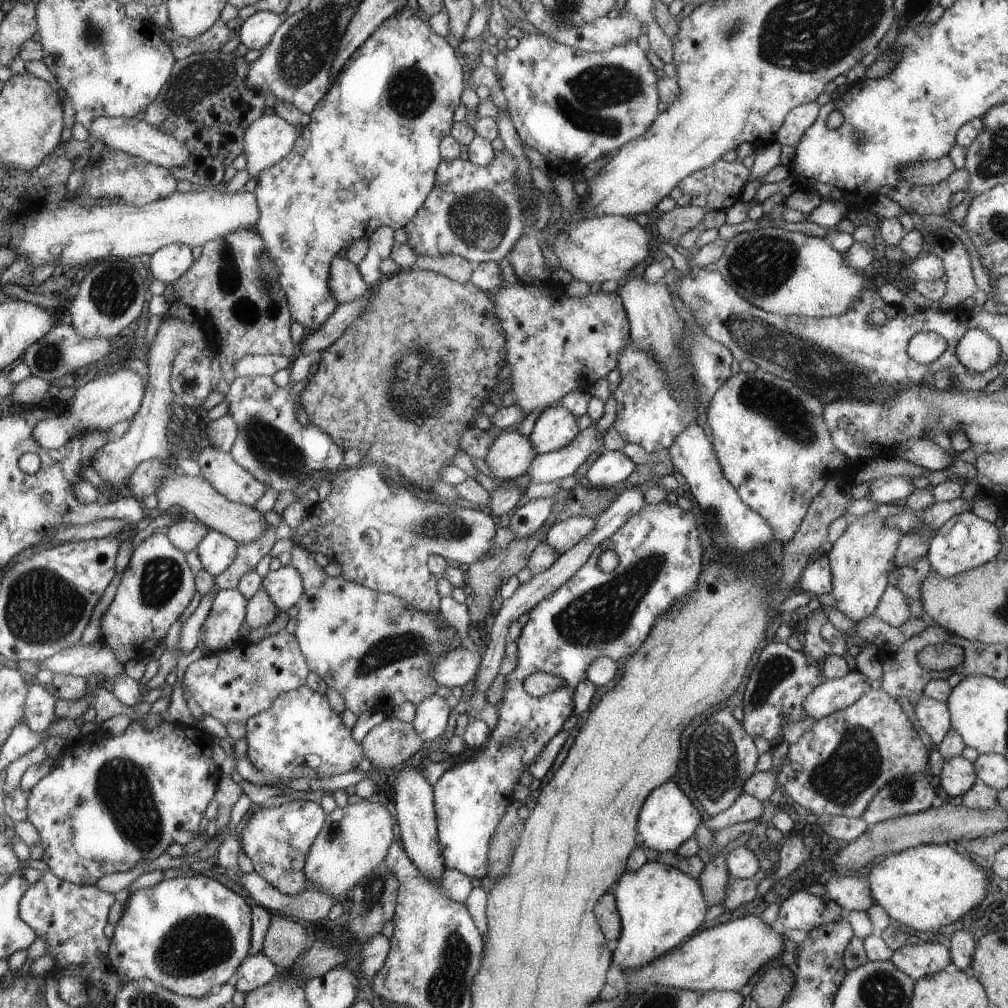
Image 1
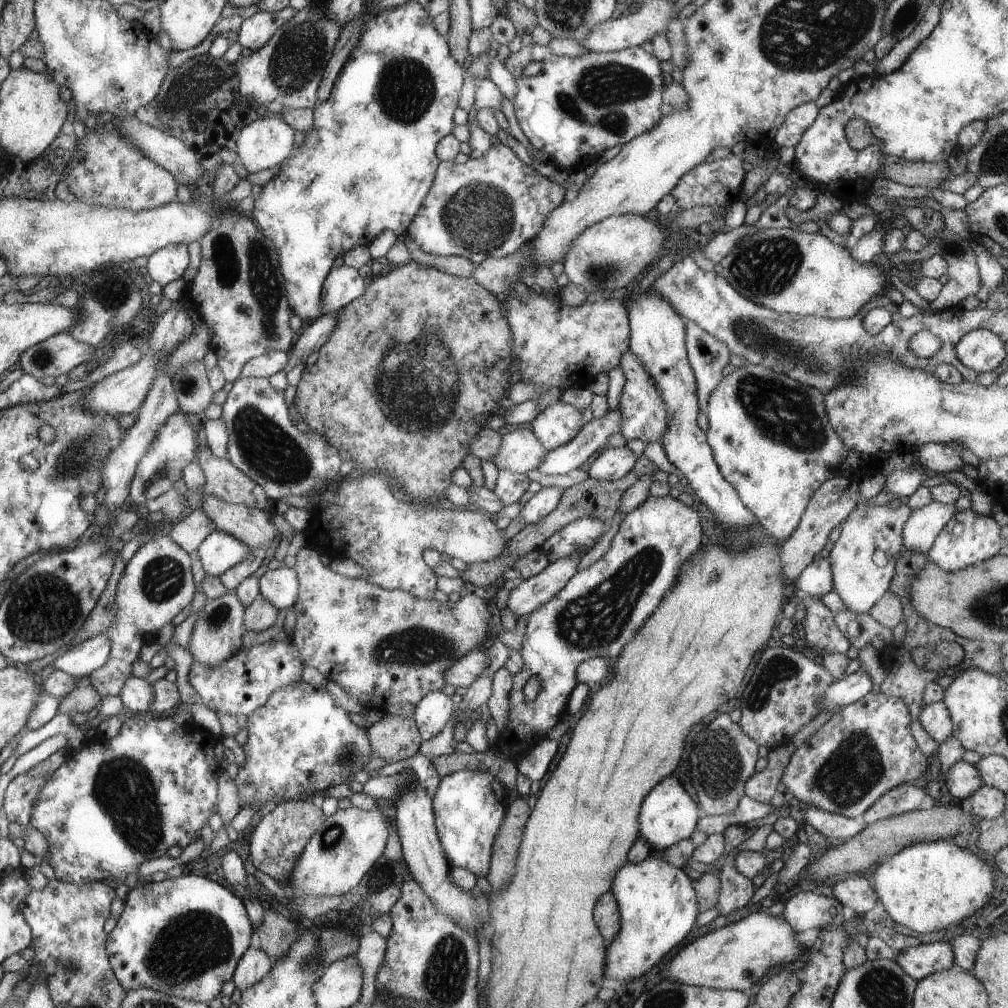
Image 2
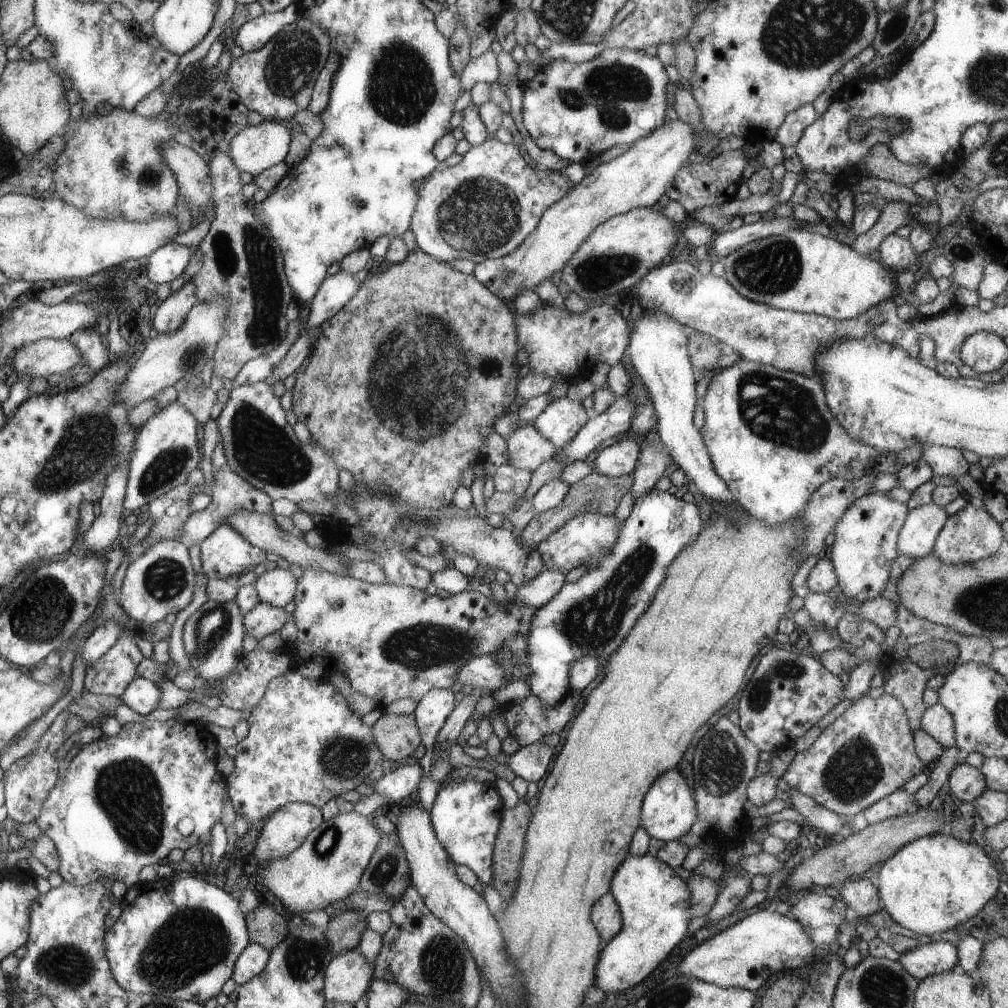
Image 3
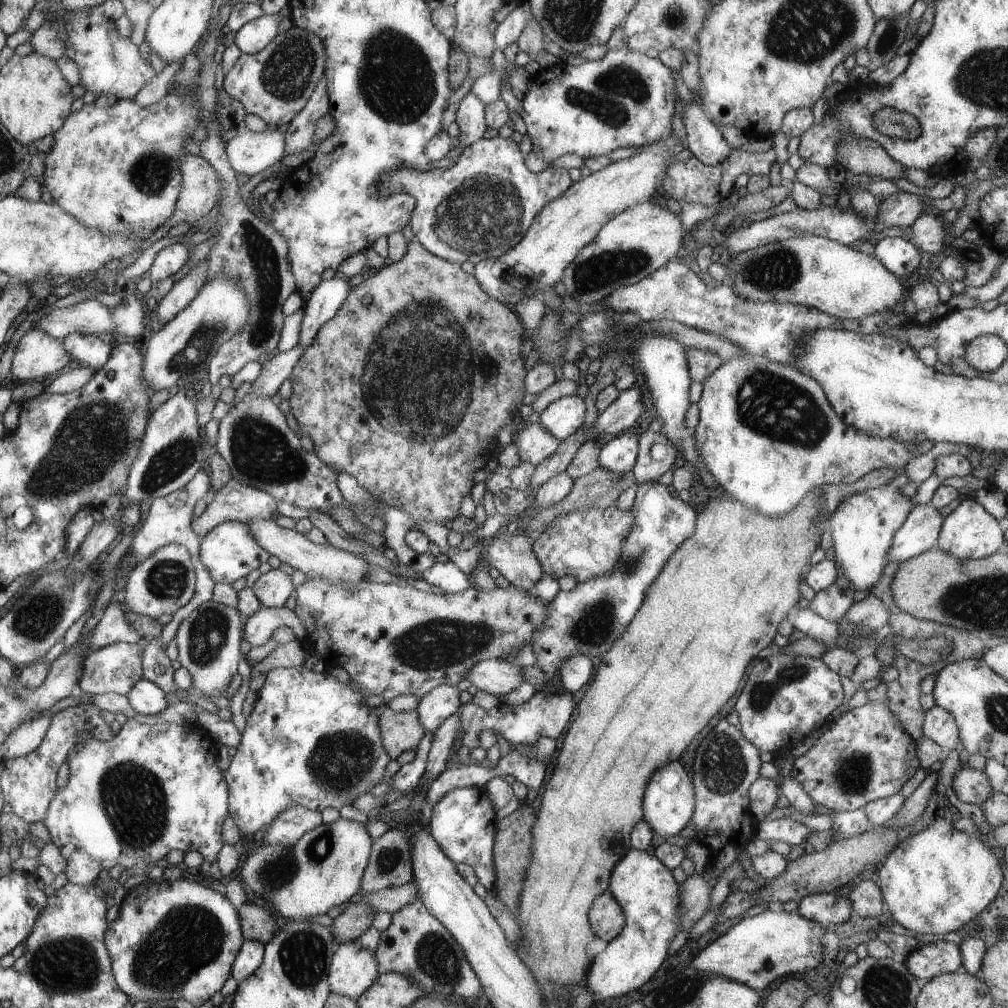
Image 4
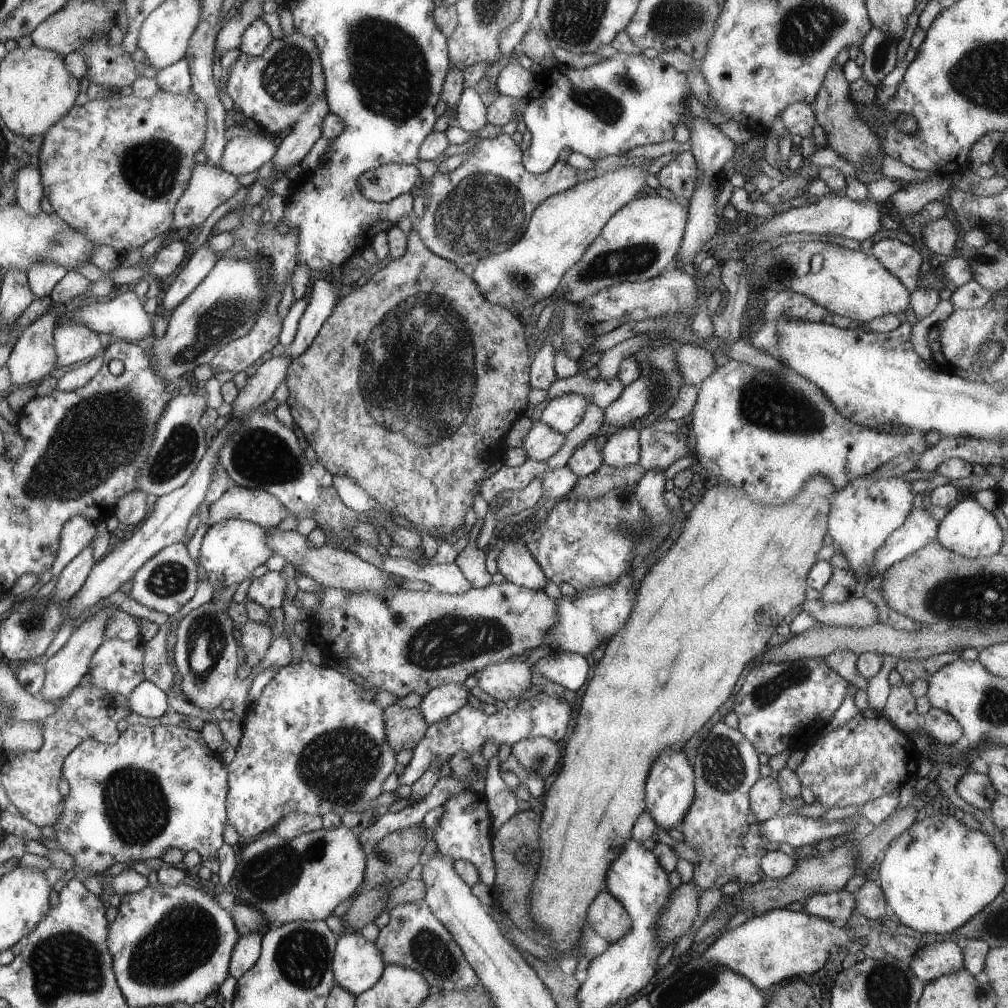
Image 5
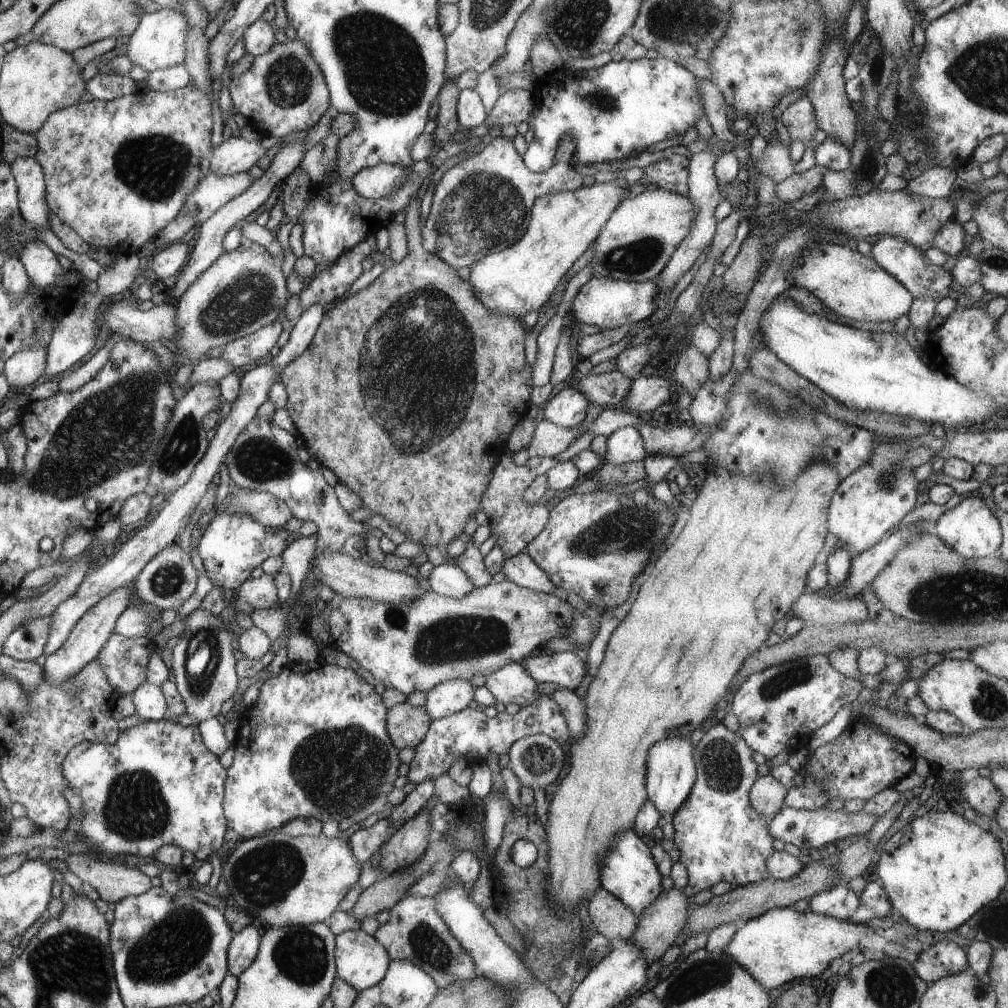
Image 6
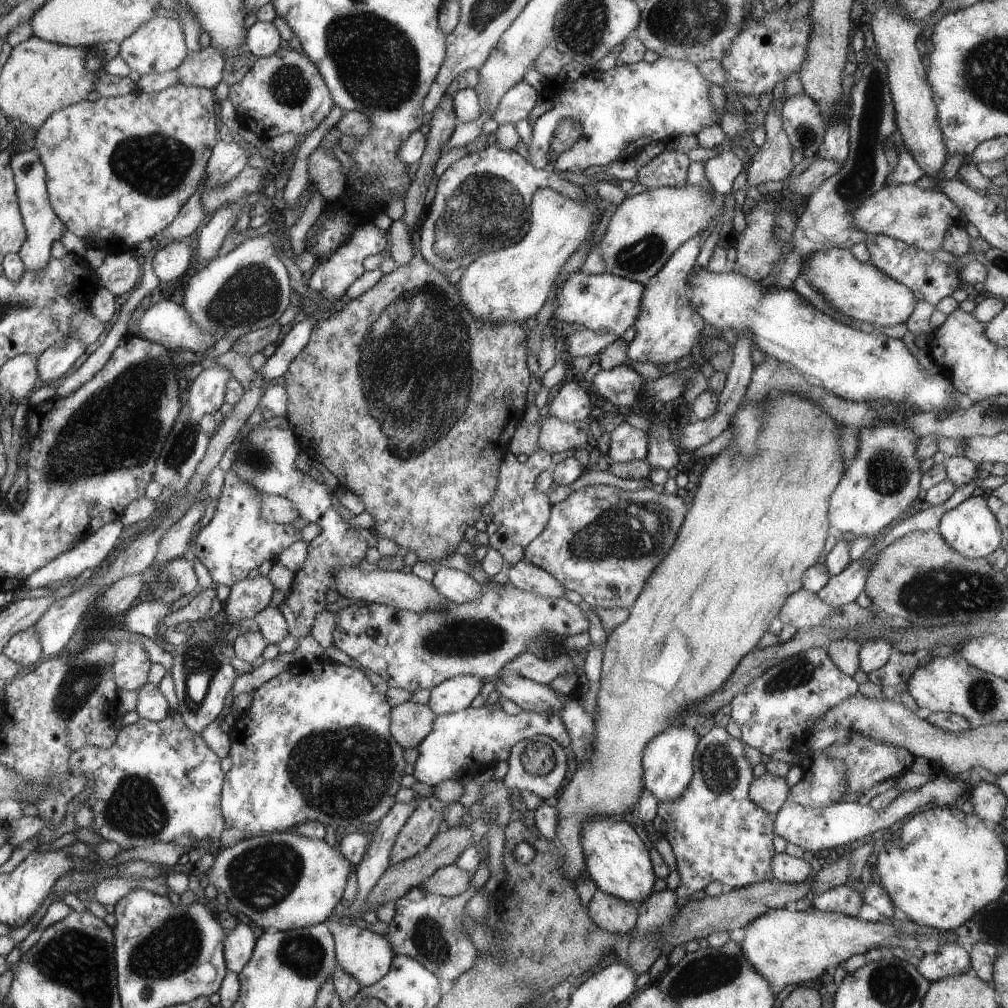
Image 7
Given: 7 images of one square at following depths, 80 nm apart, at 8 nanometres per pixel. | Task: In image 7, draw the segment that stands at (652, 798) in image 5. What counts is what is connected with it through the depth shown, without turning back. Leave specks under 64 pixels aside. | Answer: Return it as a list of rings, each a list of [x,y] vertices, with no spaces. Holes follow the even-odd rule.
[[[685,724],[668,728],[666,732],[650,740],[643,750],[643,786],[656,795],[662,801],[678,800],[686,790],[688,783],[694,774],[694,751],[699,739],[696,729],[689,728]]]

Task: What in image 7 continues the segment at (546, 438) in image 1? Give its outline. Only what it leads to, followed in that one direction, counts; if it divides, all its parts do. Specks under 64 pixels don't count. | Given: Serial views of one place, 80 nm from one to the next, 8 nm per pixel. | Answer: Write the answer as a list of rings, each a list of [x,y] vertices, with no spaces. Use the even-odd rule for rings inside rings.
[[[576,379],[567,381],[554,397],[549,399],[549,416],[558,417],[564,422],[591,419],[589,390]]]

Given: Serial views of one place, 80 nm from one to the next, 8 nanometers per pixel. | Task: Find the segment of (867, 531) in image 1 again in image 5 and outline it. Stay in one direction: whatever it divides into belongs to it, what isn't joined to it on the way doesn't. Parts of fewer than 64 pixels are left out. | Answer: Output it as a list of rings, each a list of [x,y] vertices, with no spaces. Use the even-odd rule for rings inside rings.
[[[874,472],[857,476],[844,488],[837,489],[828,515],[827,534],[834,539],[837,550],[848,560],[851,571],[855,574],[857,580],[863,582],[872,578],[869,576],[869,566],[871,565],[874,553],[887,542],[887,538],[892,532],[904,524],[904,521],[914,509],[912,506],[914,504],[914,497],[912,483],[904,477],[875,477]]]

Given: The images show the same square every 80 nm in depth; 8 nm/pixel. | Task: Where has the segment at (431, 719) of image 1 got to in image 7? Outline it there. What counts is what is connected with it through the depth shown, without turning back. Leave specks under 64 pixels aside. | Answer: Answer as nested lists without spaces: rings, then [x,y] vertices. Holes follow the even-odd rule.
[[[458,675],[431,689],[428,704],[438,715],[455,713],[470,707],[470,703],[485,683],[478,675]]]

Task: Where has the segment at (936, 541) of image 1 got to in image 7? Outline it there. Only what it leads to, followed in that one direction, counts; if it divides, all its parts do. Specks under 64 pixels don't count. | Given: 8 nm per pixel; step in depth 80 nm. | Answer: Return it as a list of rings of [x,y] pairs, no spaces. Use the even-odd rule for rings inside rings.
[[[970,495],[955,508],[946,511],[936,531],[958,554],[969,559],[986,558],[988,554],[1001,546],[1001,526],[987,505],[985,497],[980,495]]]

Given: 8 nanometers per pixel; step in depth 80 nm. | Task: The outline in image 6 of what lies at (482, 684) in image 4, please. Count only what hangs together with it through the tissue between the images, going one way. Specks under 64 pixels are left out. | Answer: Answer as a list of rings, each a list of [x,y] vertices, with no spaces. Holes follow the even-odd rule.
[[[520,663],[507,664],[486,678],[484,686],[498,702],[518,704],[520,708],[524,708],[542,696],[538,690],[538,682]]]

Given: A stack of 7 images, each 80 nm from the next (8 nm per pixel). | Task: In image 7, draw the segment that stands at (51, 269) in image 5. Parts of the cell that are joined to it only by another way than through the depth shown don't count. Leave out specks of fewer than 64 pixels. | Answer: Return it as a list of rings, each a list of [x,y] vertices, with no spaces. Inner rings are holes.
[[[35,148],[20,149],[12,154],[10,164],[12,164],[13,176],[16,180],[21,215],[24,217],[28,232],[28,238],[22,243],[18,253],[27,269],[40,270],[49,266],[49,260],[52,259],[50,248],[56,240],[64,236],[65,223],[57,215],[49,199],[48,174],[45,172],[45,165],[41,163],[40,153]]]

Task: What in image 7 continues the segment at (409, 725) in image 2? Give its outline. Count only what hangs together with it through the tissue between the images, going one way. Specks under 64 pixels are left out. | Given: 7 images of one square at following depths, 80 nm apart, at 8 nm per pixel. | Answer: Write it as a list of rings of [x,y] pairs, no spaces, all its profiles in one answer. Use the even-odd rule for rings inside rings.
[[[410,700],[396,705],[392,710],[393,737],[405,749],[418,747],[433,731],[437,715],[428,703]]]

